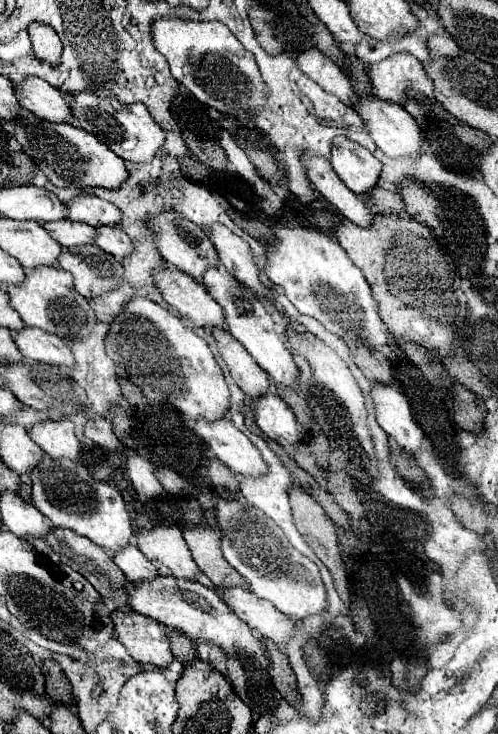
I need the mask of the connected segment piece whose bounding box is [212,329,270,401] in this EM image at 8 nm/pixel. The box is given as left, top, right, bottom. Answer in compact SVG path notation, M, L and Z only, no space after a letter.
M212 329L212 335L218 343L218 351L226 361L232 379L238 387L254 401L260 393L270 391L268 375L260 369L260 365L252 359L252 355L228 333L222 329Z

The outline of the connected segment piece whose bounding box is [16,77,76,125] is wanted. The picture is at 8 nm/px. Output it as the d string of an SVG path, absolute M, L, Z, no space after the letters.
M30 77L22 85L16 85L16 97L22 107L26 107L44 121L76 125L72 109L62 93L38 77Z

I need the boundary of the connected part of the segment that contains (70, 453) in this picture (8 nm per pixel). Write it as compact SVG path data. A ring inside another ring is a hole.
M68 419L44 421L30 429L30 437L44 449L52 459L76 461L82 453L80 441L74 435L74 425Z

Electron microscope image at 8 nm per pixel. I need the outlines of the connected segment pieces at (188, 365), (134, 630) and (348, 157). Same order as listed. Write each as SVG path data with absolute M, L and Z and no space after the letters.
M136 299L126 305L122 315L118 315L108 331L106 337L106 351L112 357L112 361L124 369L124 373L130 377L134 385L138 385L146 399L152 405L164 405L170 403L190 419L206 419L206 421L218 421L220 417L228 415L230 409L230 389L226 385L224 373L212 355L210 347L190 329L186 327L178 317L174 317L170 311L162 309L158 303L150 299Z
M114 611L112 619L118 641L138 663L156 665L160 669L172 665L174 655L170 651L170 639L164 625L136 611Z
M336 137L332 141L330 163L346 187L356 195L370 195L378 189L382 163L362 145L346 137Z

